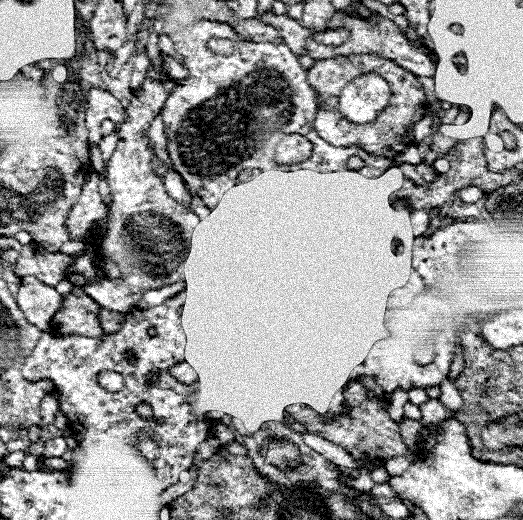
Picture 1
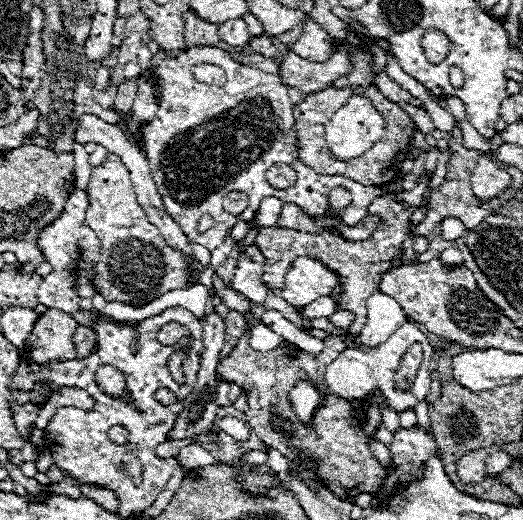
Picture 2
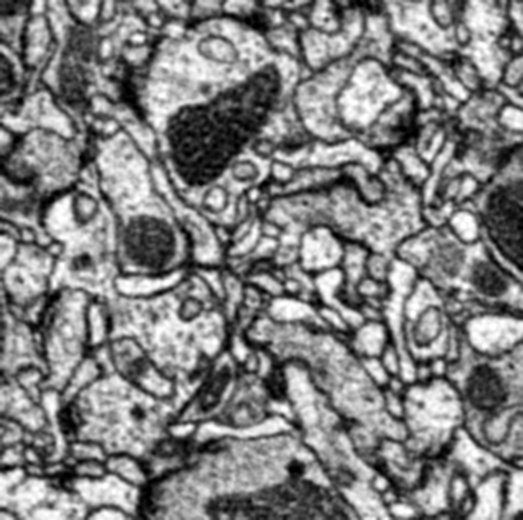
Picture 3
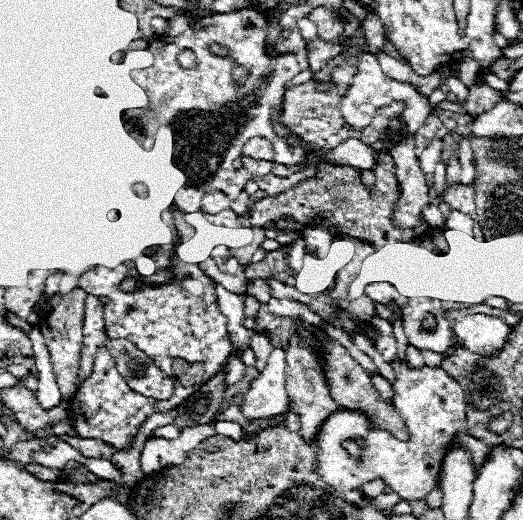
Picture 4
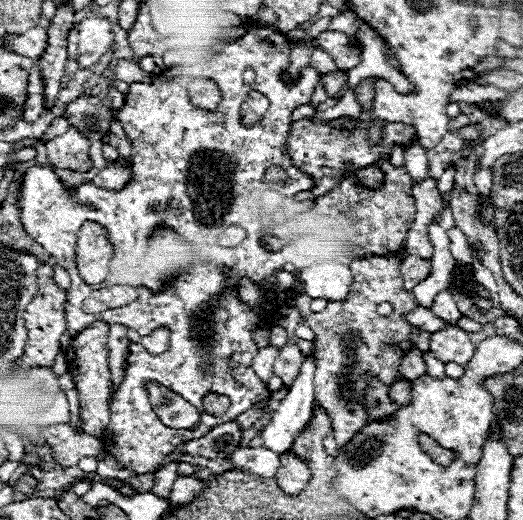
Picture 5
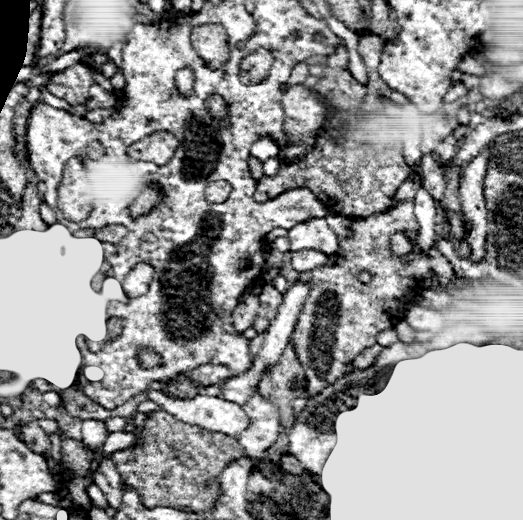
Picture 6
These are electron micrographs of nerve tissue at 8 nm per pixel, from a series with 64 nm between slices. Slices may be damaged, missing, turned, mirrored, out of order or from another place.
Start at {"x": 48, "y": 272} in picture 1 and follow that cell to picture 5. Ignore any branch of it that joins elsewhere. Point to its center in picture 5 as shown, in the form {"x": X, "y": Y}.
{"x": 46, "y": 316}

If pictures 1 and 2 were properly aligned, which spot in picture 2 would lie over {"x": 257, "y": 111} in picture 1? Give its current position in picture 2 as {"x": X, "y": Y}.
{"x": 246, "y": 139}

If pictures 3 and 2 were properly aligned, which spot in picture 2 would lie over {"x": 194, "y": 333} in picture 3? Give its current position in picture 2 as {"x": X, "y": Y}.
{"x": 174, "y": 358}

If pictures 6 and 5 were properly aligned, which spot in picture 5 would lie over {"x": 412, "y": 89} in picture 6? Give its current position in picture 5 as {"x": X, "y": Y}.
{"x": 410, "y": 119}

